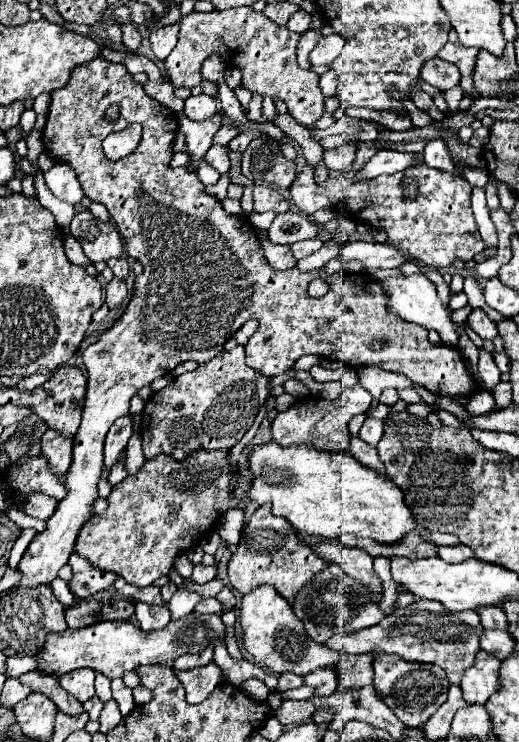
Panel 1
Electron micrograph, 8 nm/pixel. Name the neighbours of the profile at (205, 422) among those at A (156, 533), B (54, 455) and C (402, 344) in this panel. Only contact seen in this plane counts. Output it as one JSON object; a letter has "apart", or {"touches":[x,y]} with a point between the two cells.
{"A":{"touches":[187,456]},"B":"apart","C":{"touches":[252,367]}}

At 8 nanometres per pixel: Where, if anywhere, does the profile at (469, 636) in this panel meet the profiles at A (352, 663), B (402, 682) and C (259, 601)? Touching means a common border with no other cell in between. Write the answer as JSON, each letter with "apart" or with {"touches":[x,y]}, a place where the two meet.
{"A":{"touches":[359,653]},"B":{"touches":[418,662]},"C":{"touches":[332,649]}}

